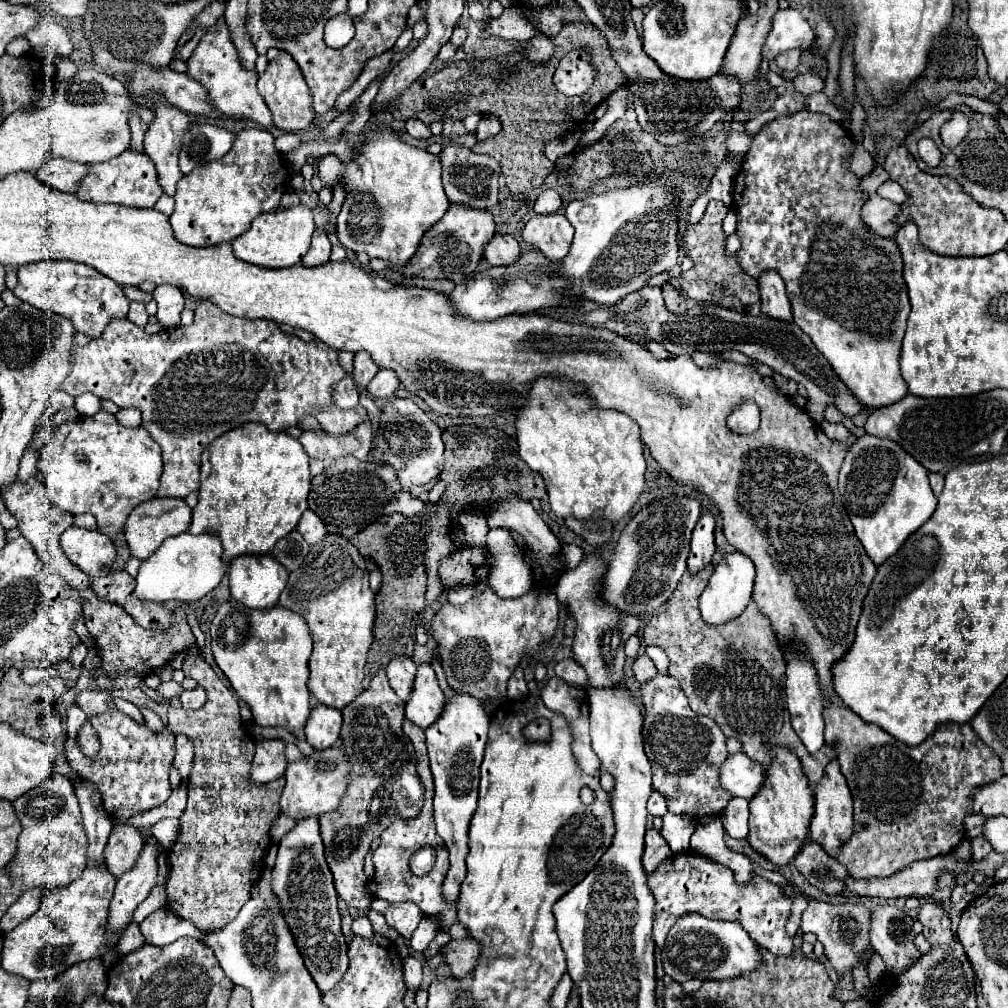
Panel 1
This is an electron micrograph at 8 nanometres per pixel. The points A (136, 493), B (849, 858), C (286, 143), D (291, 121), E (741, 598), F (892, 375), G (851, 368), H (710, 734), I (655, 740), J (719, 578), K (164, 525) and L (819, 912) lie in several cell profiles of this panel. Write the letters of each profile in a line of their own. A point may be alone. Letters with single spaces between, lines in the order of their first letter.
A
B
C
D
E J
F G
H I
K
L

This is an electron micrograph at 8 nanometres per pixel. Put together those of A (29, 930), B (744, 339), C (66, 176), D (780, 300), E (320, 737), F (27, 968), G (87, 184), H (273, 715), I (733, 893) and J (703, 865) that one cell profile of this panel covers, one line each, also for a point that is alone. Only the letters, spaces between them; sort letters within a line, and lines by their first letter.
A F
B
C
D
E
G
H
I J

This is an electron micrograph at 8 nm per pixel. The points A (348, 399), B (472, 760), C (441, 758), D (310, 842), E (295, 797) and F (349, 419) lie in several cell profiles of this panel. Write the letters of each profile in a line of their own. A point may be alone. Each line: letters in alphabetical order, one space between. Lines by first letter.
A
B C
D
E
F

